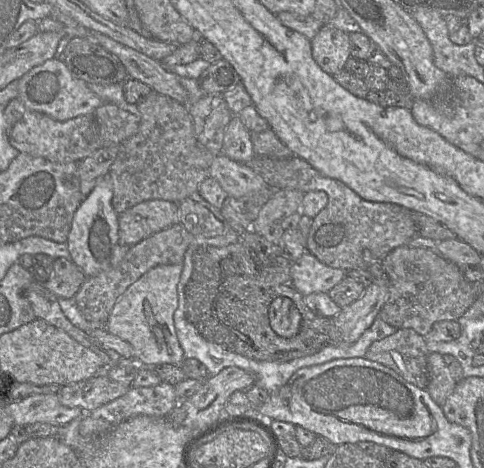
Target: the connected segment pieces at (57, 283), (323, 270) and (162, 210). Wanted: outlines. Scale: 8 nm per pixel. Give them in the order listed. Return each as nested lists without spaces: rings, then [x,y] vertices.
[[[56,258],[49,280],[45,284],[57,298],[74,298],[86,279],[84,272],[71,259]]]
[[[308,251],[291,263],[290,274],[295,287],[303,296],[328,293],[346,277],[345,270],[323,264]]]
[[[161,199],[144,201],[118,215],[118,244],[133,246],[178,223],[179,203]]]

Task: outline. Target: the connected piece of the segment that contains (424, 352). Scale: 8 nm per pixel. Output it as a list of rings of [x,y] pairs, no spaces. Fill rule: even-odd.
[[[397,329],[390,336],[373,342],[364,358],[392,369],[418,388],[426,389],[429,354],[423,336],[413,329]]]

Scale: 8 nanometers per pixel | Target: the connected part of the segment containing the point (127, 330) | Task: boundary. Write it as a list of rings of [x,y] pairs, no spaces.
[[[183,263],[158,265],[143,274],[119,297],[106,323],[106,330],[128,342],[139,366],[182,366],[184,351],[178,341],[174,313],[179,305],[178,283]]]

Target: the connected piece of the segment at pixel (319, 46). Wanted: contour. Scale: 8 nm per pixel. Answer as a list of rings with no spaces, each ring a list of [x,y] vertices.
[[[324,25],[311,39],[312,56],[323,71],[335,75],[344,69],[350,57],[348,33],[331,25]]]

